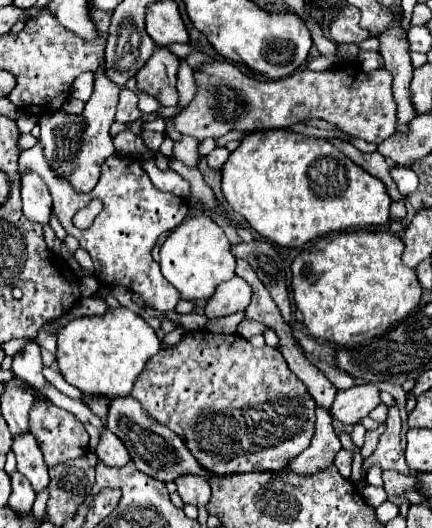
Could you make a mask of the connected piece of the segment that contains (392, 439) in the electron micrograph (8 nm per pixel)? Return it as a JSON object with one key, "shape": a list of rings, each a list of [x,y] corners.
{"shape":[[[390,407],[388,421],[386,421],[386,431],[380,435],[376,451],[364,459],[362,463],[362,477],[366,477],[368,469],[372,465],[380,465],[382,469],[394,469],[398,473],[408,473],[408,463],[404,459],[404,449],[400,443],[400,415],[398,407]]]}

